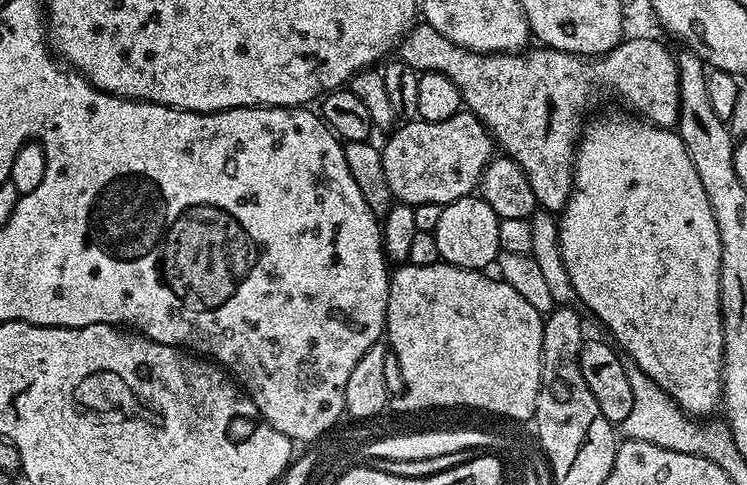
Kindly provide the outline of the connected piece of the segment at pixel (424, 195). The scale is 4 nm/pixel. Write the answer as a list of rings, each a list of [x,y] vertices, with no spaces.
[[[467,110],[456,112],[450,118],[446,118],[446,122],[426,122],[419,118],[412,118],[401,123],[392,134],[393,136],[380,148],[382,170],[386,172],[386,183],[390,186],[393,197],[401,204],[443,206],[463,196],[471,196],[477,191],[481,174],[486,170],[488,163],[494,159],[492,135],[489,134],[484,123]]]

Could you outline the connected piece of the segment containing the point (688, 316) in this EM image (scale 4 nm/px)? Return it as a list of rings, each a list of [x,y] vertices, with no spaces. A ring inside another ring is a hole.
[[[632,114],[623,115],[604,116],[601,120],[594,121],[589,128],[587,125],[583,129],[582,139],[576,144],[574,187],[564,211],[558,216],[562,262],[570,274],[570,282],[576,291],[577,301],[581,305],[584,303],[588,307],[587,311],[607,326],[608,335],[618,345],[620,352],[630,354],[630,358],[634,358],[634,362],[643,372],[685,412],[700,414],[696,412],[712,412],[715,408],[717,411],[722,404],[720,371],[724,365],[722,314],[720,313],[722,242],[718,222],[714,222],[710,198],[706,198],[706,190],[702,190],[698,170],[694,170],[694,162],[690,162],[690,154],[686,154],[686,146],[682,142],[679,131],[659,128],[657,124],[649,124]]]

